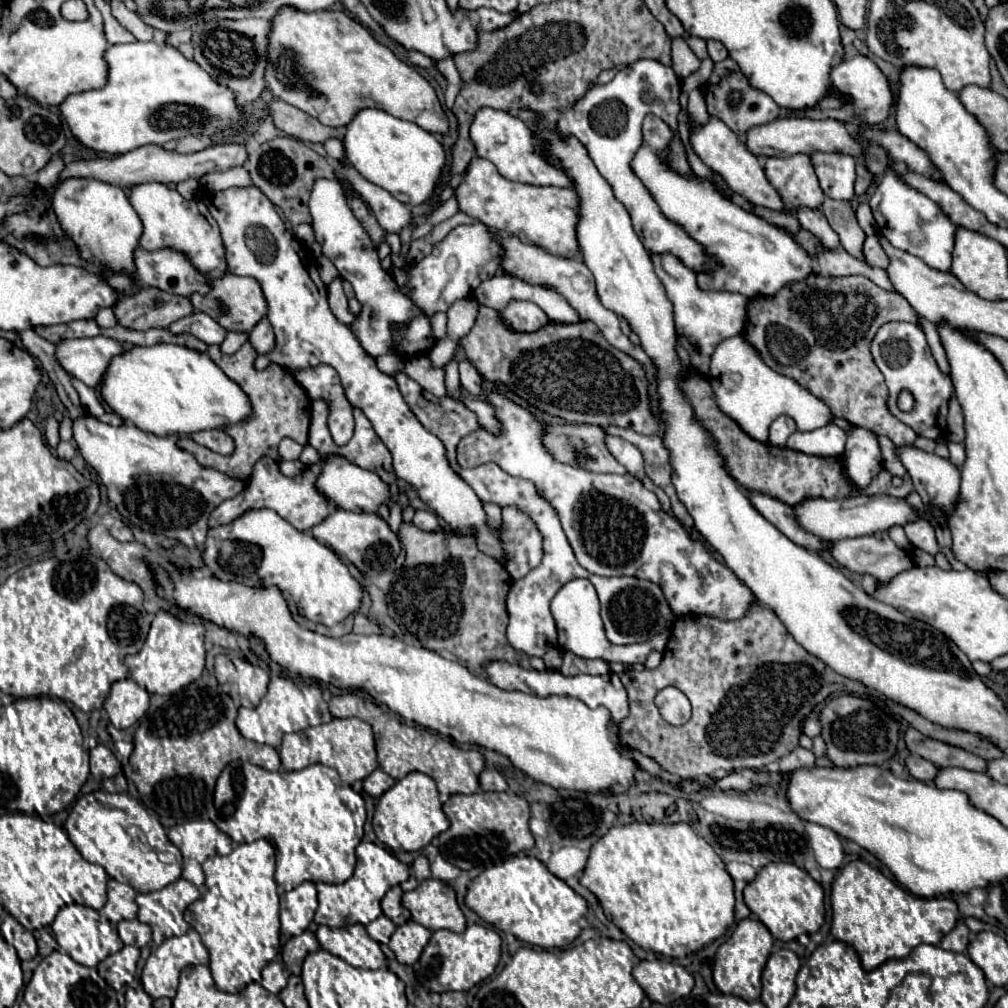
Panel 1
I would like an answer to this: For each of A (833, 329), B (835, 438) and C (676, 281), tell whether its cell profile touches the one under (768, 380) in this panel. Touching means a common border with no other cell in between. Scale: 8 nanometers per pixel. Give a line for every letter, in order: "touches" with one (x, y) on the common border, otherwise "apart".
A: touches (786, 375)
B: touches (815, 428)
C: touches (716, 348)

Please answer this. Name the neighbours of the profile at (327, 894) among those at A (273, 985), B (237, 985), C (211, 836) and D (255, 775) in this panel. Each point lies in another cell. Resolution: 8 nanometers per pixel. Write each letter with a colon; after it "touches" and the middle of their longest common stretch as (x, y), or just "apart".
A: apart
B: apart
C: apart
D: touches (352, 873)

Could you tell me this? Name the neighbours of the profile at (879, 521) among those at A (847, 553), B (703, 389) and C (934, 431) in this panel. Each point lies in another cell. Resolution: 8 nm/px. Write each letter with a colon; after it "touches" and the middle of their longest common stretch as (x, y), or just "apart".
A: touches (856, 536)
B: touches (856, 495)
C: apart

